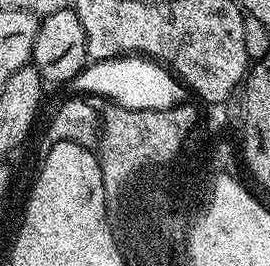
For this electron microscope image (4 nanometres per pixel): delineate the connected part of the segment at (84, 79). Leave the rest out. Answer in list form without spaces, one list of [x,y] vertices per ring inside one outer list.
[[[138,55],[96,60],[71,81],[71,87],[78,94],[109,99],[129,109],[173,108],[186,102],[189,97],[185,85],[167,67],[156,60]]]

